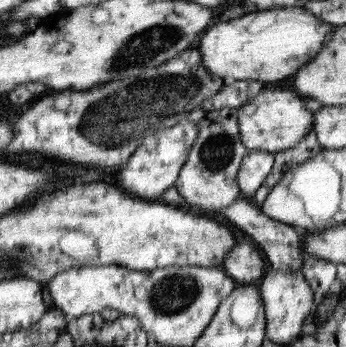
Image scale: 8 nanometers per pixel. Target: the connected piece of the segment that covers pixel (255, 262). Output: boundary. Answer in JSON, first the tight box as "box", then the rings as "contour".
{"box":[221,242,266,286],"contour":[[[251,242],[237,243],[221,262],[221,269],[236,280],[238,286],[258,285],[266,274],[263,257],[257,245]]]}

